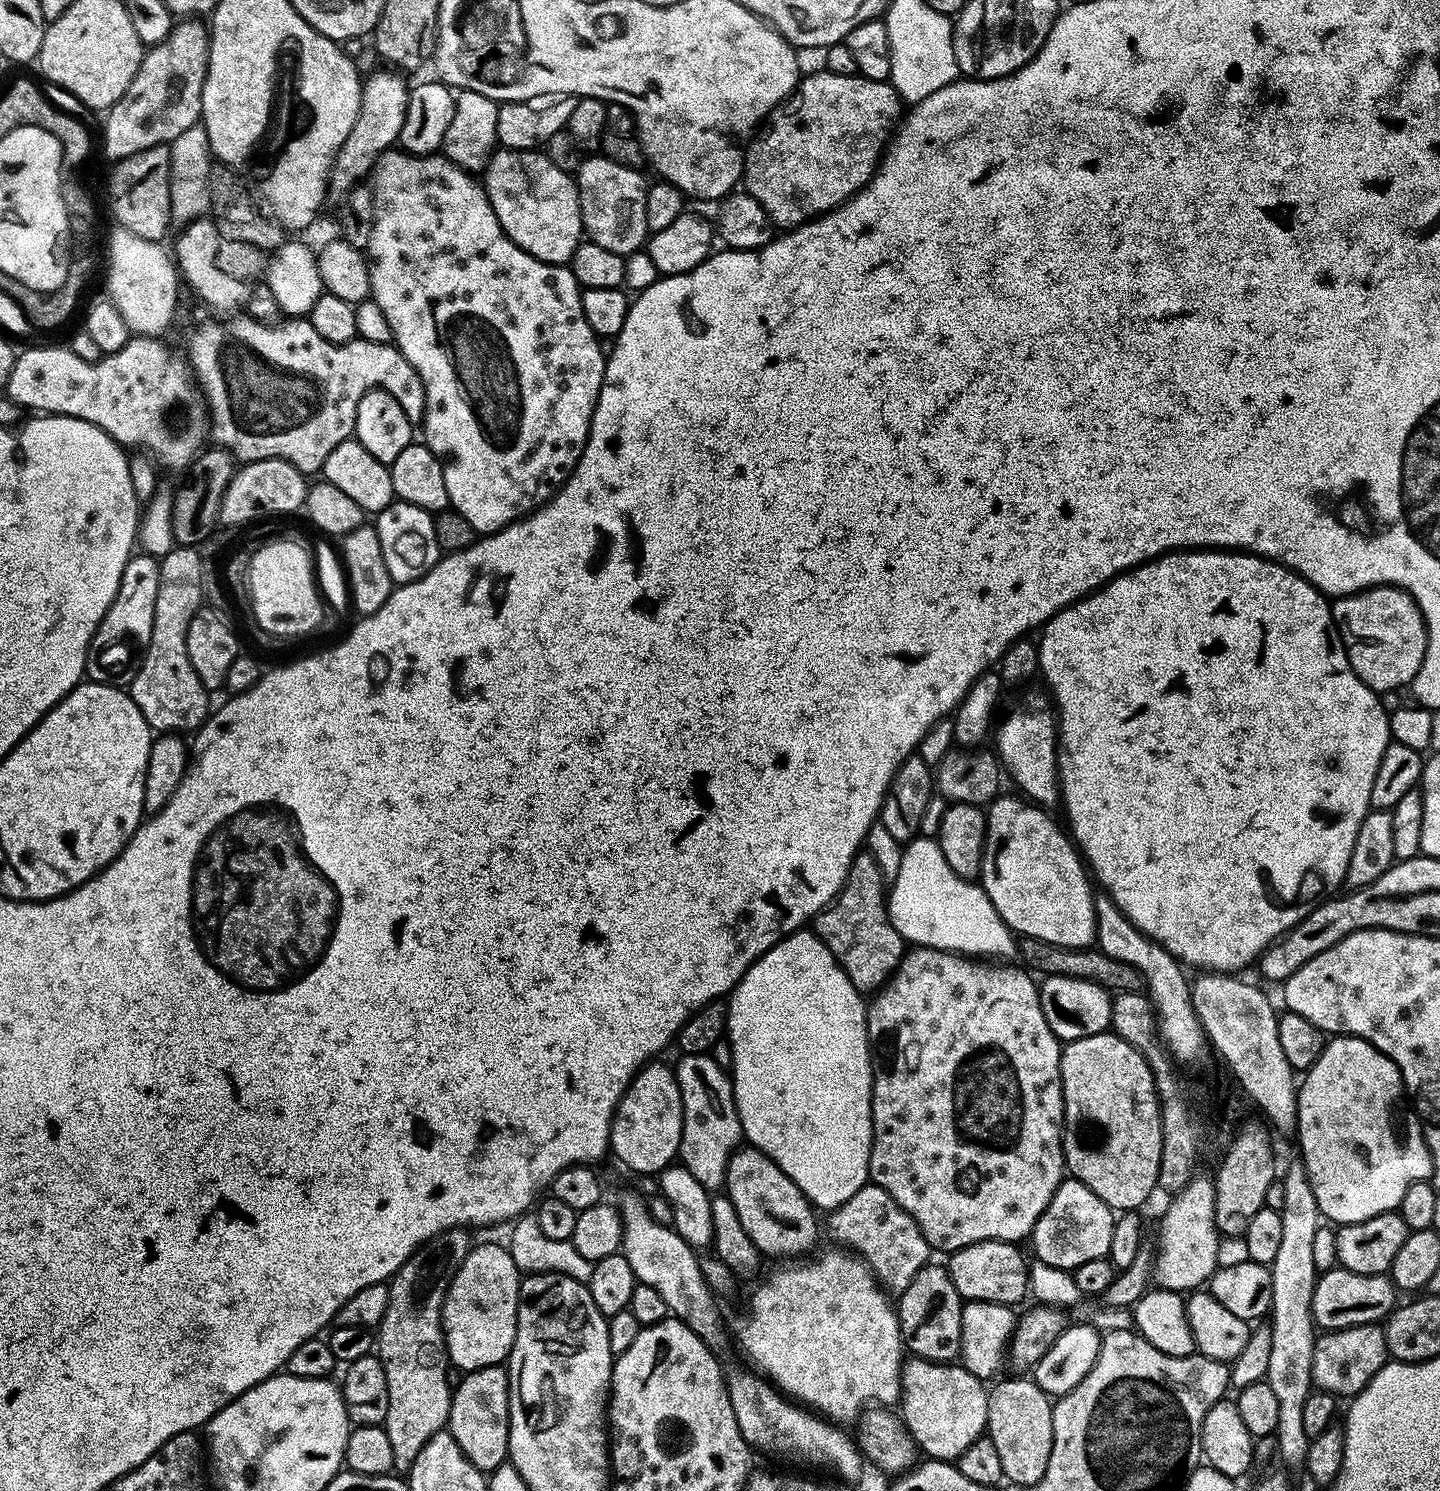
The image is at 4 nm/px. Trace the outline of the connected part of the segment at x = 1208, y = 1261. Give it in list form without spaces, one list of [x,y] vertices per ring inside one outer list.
[[[1197,1174],[1192,1177],[1192,1181],[1184,1189],[1175,1193],[1171,1200],[1172,1205],[1165,1210],[1164,1217],[1160,1220],[1160,1249],[1155,1249],[1154,1252],[1154,1276],[1168,1278],[1168,1285],[1164,1287],[1164,1290],[1168,1292],[1170,1292],[1170,1286],[1186,1284],[1186,1294],[1192,1294],[1203,1289],[1211,1281],[1212,1275],[1218,1271],[1218,1265],[1221,1263],[1219,1260],[1222,1236],[1218,1231],[1215,1179],[1211,1175],[1208,1177]]]

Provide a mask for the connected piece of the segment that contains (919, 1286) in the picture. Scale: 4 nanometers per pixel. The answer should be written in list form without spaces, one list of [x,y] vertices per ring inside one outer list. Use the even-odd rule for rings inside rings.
[[[947,1267],[923,1268],[912,1279],[908,1289],[898,1296],[900,1333],[904,1339],[905,1349],[917,1360],[925,1360],[931,1364],[955,1365],[961,1359],[965,1305],[965,1301],[960,1299],[958,1290],[950,1278]]]

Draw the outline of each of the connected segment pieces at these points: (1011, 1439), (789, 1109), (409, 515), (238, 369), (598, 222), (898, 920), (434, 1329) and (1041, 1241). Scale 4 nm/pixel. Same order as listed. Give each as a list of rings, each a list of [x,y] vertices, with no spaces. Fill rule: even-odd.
[[[1008,1380],[992,1388],[988,1397],[988,1438],[997,1447],[1002,1459],[1002,1468],[1022,1466],[1022,1450],[1028,1450],[1028,1438],[1034,1438],[1034,1432],[1048,1424],[1050,1443],[1054,1444],[1054,1406],[1052,1398],[1045,1394],[1035,1381]],[[1032,1432],[1032,1434],[1030,1434]]]
[[[801,930],[786,937],[778,946],[774,946],[748,969],[742,982],[732,991],[728,1005],[727,1043],[734,1050],[734,1066],[730,1070],[733,1094],[736,1096],[737,1112],[740,1115],[743,1139],[751,1147],[766,1154],[802,1190],[802,1194],[811,1202],[812,1207],[824,1214],[846,1206],[858,1190],[870,1183],[870,1158],[872,1157],[872,1095],[873,1095],[873,1052],[868,1042],[868,1010],[865,997],[852,984],[851,978],[844,973],[844,967],[827,944],[812,930]]]
[[[396,500],[385,512],[375,517],[374,527],[384,555],[382,564],[393,585],[403,586],[421,580],[436,567],[442,549],[436,537],[436,520],[433,513],[422,510],[405,500]]]
[[[288,318],[283,321],[285,324],[263,324],[260,320],[232,320],[229,324],[204,324],[196,332],[196,337],[192,340],[192,345],[189,346],[187,355],[190,357],[190,367],[194,373],[195,379],[198,381],[199,387],[202,389],[203,399],[206,401],[206,407],[210,413],[210,440],[217,449],[224,449],[231,453],[237,461],[240,462],[255,462],[257,460],[266,460],[269,462],[280,462],[276,460],[285,460],[285,465],[296,468],[298,471],[305,474],[313,474],[312,472],[319,473],[324,467],[324,463],[330,458],[330,454],[334,454],[334,450],[338,450],[338,446],[342,446],[342,442],[353,439],[356,431],[356,419],[358,418],[358,402],[362,402],[362,398],[366,393],[379,389],[382,381],[386,376],[386,369],[389,367],[390,361],[394,356],[393,349],[387,348],[384,344],[371,344],[368,340],[357,338],[351,340],[348,344],[331,344],[326,342],[326,338],[322,338],[322,334],[318,334],[318,330],[314,330],[311,319],[308,318]]]
[[[615,158],[608,160],[588,160],[580,168],[578,175],[578,187],[580,189],[580,201],[582,202],[582,218],[587,239],[591,243],[610,250],[625,258],[641,251],[650,239],[648,231],[648,193],[649,181],[644,181],[644,176],[635,167],[621,164]]]
[[[917,838],[912,845],[904,848],[902,870],[891,885],[890,899],[887,901],[888,915],[898,934],[909,945],[918,948],[933,948],[939,952],[954,952],[965,958],[988,958],[984,956],[1016,956],[1018,940],[1011,928],[1005,924],[998,910],[990,902],[979,883],[961,879],[940,855],[935,847],[924,848],[925,841]]]
[[[454,1228],[435,1236],[390,1281],[390,1310],[378,1329],[378,1355],[386,1370],[386,1382],[390,1382],[390,1414],[386,1414],[382,1427],[394,1449],[394,1469],[404,1472],[400,1474],[411,1473],[418,1454],[430,1447],[443,1428],[449,1427],[454,1384],[448,1381],[450,1361],[444,1337],[444,1307],[462,1262],[472,1253],[471,1235],[471,1231]]]
[[[1065,1179],[1031,1234],[1030,1245],[1036,1251],[1035,1259],[1048,1267],[1071,1274],[1087,1263],[1107,1260],[1112,1255],[1116,1221],[1110,1205],[1098,1198],[1098,1194],[1094,1194],[1079,1180]]]

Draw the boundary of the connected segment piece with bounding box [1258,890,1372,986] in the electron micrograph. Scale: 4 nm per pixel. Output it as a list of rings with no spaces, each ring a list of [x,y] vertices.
[[[1352,890],[1347,894],[1349,896],[1340,894],[1317,904],[1298,927],[1291,928],[1285,936],[1281,936],[1276,943],[1264,951],[1258,961],[1258,969],[1260,968],[1261,974],[1270,983],[1277,984],[1277,986],[1283,985],[1295,972],[1302,970],[1302,966],[1306,966],[1311,960],[1318,958],[1318,954],[1330,950],[1334,946],[1338,946],[1338,942],[1358,934],[1356,928],[1361,932],[1372,931],[1368,927],[1368,904],[1372,904],[1372,896],[1367,896],[1367,893],[1362,890]]]

